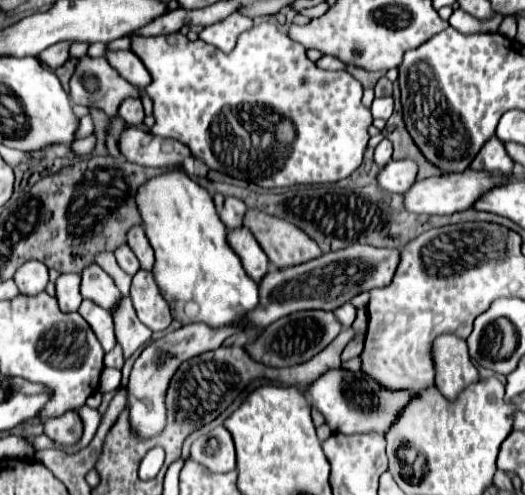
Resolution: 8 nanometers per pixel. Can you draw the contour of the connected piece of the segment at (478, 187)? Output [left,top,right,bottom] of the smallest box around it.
[405,170,509,214]

